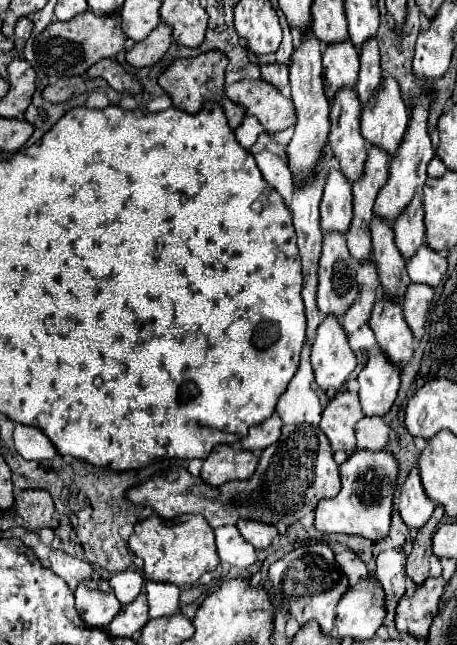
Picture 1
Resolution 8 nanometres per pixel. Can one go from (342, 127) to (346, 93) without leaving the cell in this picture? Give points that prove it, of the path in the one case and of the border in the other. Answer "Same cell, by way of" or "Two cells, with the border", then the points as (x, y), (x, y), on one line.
Same cell, by way of (350, 117)

